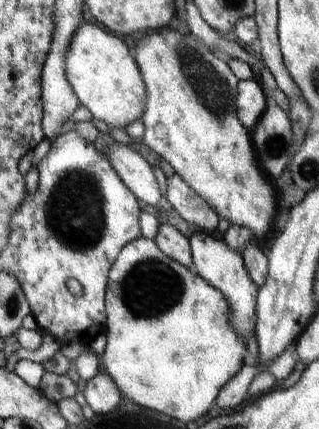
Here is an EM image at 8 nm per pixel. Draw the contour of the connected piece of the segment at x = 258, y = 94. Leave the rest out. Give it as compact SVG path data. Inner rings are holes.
M253 77L250 80L238 80L238 96L235 103L236 114L242 126L251 133L267 107L263 86Z

